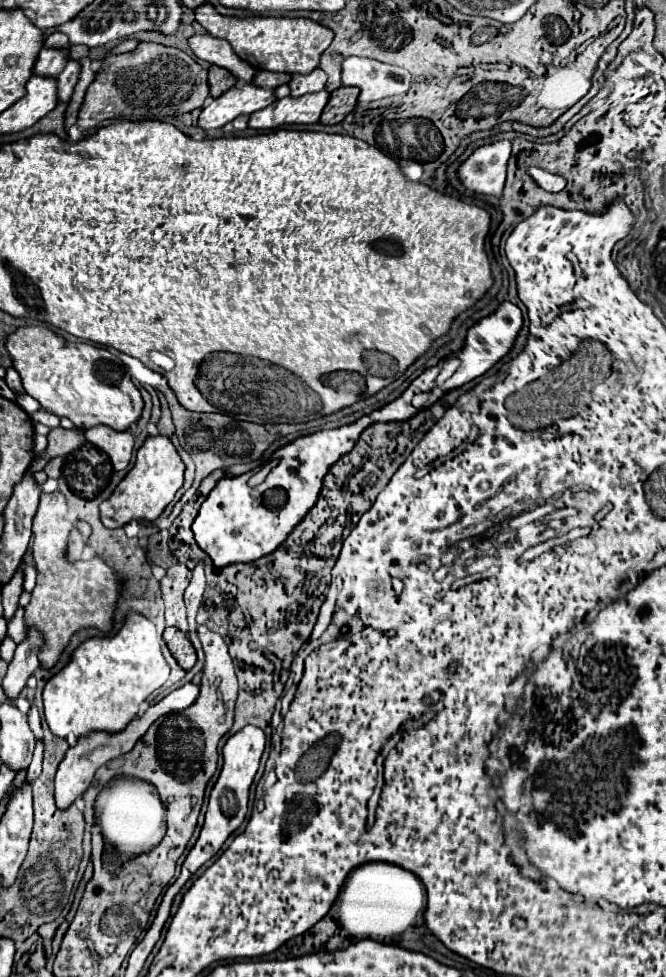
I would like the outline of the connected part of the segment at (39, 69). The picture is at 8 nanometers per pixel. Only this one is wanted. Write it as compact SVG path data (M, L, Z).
M41 49L37 63L33 67L33 75L55 79L65 69L65 63L67 63L67 57L61 49Z

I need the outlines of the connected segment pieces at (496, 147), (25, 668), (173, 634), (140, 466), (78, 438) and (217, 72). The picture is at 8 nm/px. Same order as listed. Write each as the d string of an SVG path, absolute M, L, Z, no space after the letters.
M497 141L491 145L479 147L459 167L461 183L475 193L501 197L509 155L511 155L511 143L509 141Z
M31 631L29 637L17 645L15 657L9 663L5 679L1 681L1 687L3 687L7 699L17 699L19 693L23 691L27 679L37 671L39 647L41 647L41 639L39 639L37 631Z
M167 627L163 633L163 639L171 651L171 655L177 659L177 663L189 671L195 665L195 649L191 645L191 641L187 639L187 635L183 631L177 631L175 627Z
M147 437L143 447L137 451L135 467L127 473L127 477L117 485L113 495L101 503L101 521L109 529L117 529L127 525L131 519L145 519L155 521L163 509L173 501L175 493L183 485L183 471L185 465L177 455L173 443L163 437Z
M63 427L51 429L49 435L47 435L47 439L49 439L49 445L47 445L45 453L31 463L31 467L29 467L31 473L41 471L49 463L49 459L53 459L53 457L65 457L65 455L73 453L75 449L79 449L85 443L83 431L79 431L79 429L67 431Z
M215 65L209 69L211 97L219 97L219 95L223 95L225 91L229 91L235 85L237 85L237 81L235 81L235 77L229 71L225 71L221 67L215 67Z

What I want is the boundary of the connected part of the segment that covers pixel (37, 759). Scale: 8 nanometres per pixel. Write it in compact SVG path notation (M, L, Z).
M36 740L32 761L28 767L25 782L33 783L42 771L44 745L42 741Z

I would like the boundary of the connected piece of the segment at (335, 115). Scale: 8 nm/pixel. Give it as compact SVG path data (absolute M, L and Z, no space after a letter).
M339 87L337 91L333 91L319 121L323 125L335 125L335 123L343 121L355 109L357 95L359 95L357 87Z

